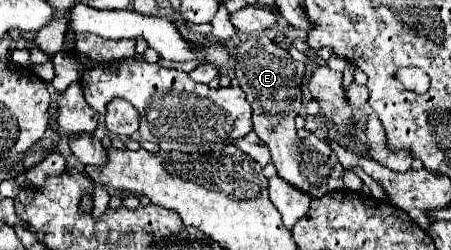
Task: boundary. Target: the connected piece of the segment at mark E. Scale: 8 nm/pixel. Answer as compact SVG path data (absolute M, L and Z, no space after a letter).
M267 35L247 37L235 49L233 57L233 73L237 77L239 87L245 91L247 101L253 107L253 131L269 145L277 175L293 187L305 191L313 199L319 199L329 191L343 189L343 165L337 161L327 141L315 137L315 147L311 147L307 141L301 141L295 131L293 119L301 111L299 87L305 75L305 65L301 61L295 61Z

